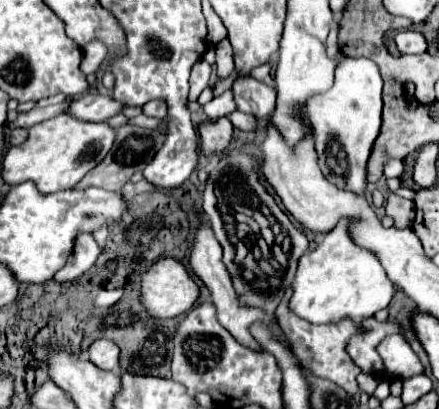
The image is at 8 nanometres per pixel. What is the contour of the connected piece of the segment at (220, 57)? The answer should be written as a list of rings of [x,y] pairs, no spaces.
[[[224,38],[216,44],[216,66],[218,66],[218,78],[226,78],[234,68],[232,46],[230,46],[228,38]]]

